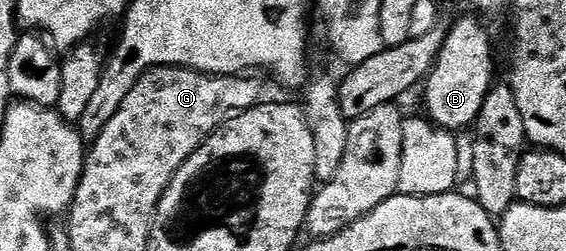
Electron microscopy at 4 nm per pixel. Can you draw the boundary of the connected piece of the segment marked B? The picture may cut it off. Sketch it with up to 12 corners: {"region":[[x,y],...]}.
{"region":[[477,21],[449,26],[424,82],[429,120],[473,126],[495,84]]}

